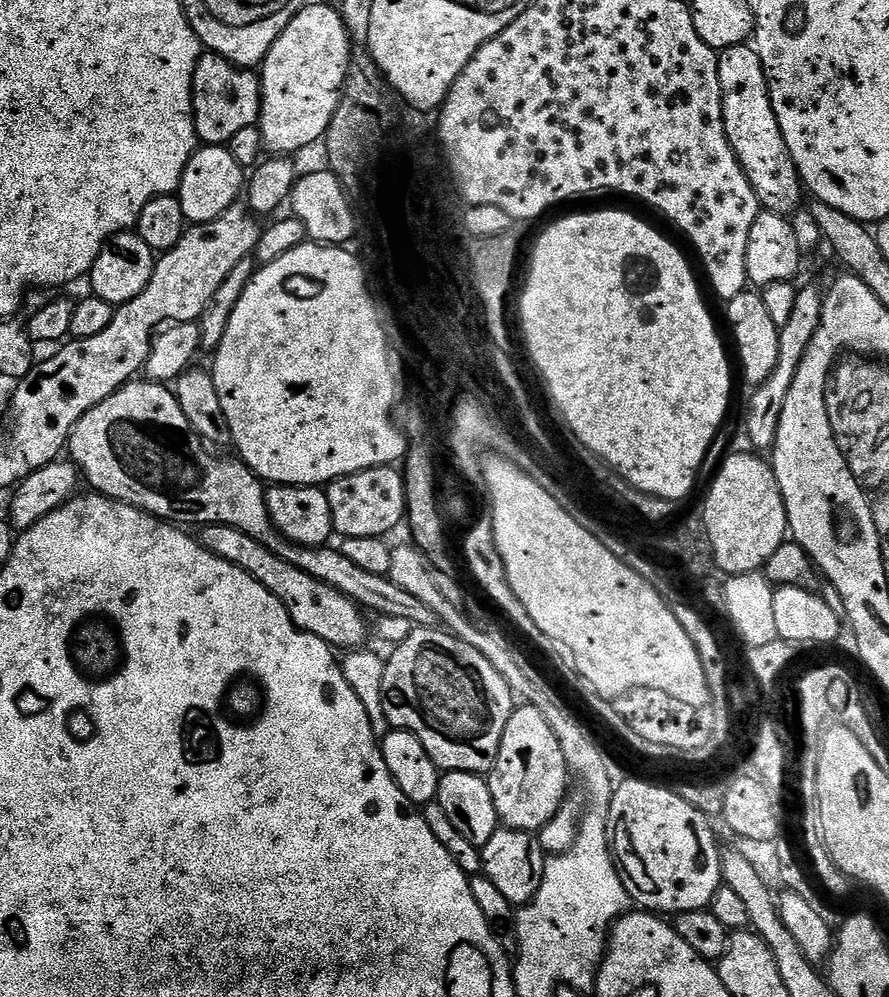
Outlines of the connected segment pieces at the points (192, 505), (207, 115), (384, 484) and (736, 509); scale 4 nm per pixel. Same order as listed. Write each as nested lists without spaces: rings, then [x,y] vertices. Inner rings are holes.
[[[136,378],[124,384],[110,398],[106,398],[94,410],[82,414],[82,418],[74,426],[72,436],[68,439],[66,449],[71,463],[88,479],[89,489],[95,490],[101,496],[108,496],[111,500],[121,500],[151,516],[159,516],[161,520],[175,522],[180,526],[203,526],[205,524],[225,524],[234,526],[250,538],[254,538],[264,548],[282,558],[290,566],[305,572],[320,580],[326,586],[338,590],[346,598],[350,598],[357,606],[369,608],[376,612],[377,617],[389,616],[392,619],[403,620],[417,628],[435,628],[440,624],[438,614],[426,606],[426,602],[418,602],[414,594],[402,590],[393,580],[382,574],[370,574],[370,570],[362,570],[362,566],[354,566],[350,558],[346,558],[339,547],[321,546],[318,548],[304,548],[294,544],[280,535],[268,513],[268,497],[265,485],[259,476],[239,458],[233,460],[219,460],[211,456],[209,445],[200,439],[200,435],[193,430],[186,414],[182,414],[182,406],[178,402],[175,391],[167,383],[153,382],[147,378]]]
[[[205,51],[196,64],[192,79],[192,113],[196,138],[204,146],[227,145],[238,130],[253,127],[260,118],[260,77],[240,68],[216,52]]]
[[[395,467],[371,468],[339,476],[326,488],[333,529],[344,538],[387,537],[406,516],[404,477]]]
[[[747,451],[725,458],[708,488],[702,513],[716,568],[728,576],[761,571],[770,554],[790,536],[782,490],[771,463],[760,457],[763,455]]]

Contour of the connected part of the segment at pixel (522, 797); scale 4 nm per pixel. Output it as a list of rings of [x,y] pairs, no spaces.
[[[530,703],[513,707],[510,722],[506,722],[506,730],[502,734],[498,758],[494,762],[492,771],[486,776],[490,798],[494,798],[497,821],[506,828],[517,828],[533,834],[539,833],[565,803],[564,795],[568,792],[568,776],[570,777],[570,769],[562,754],[562,746],[558,746],[558,738],[554,738],[554,730],[550,730],[550,722],[546,722],[542,710],[538,710]]]

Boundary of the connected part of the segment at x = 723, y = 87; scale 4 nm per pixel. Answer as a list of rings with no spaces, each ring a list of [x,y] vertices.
[[[751,43],[723,49],[718,56],[718,82],[722,98],[722,118],[726,138],[765,212],[792,214],[801,207],[802,181],[790,158],[786,138],[778,126],[772,99],[768,93],[768,79]]]

